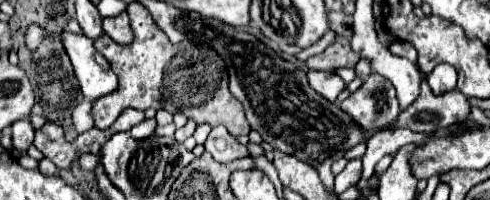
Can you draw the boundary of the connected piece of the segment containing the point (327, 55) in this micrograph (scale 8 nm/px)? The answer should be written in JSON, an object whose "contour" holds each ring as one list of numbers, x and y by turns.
{"contour":[[337,36,331,46,327,46,321,54,309,58,305,66,309,70,323,70,323,72,335,72,337,68,355,68,355,64,361,60,357,52,353,52,351,42,345,36]]}

